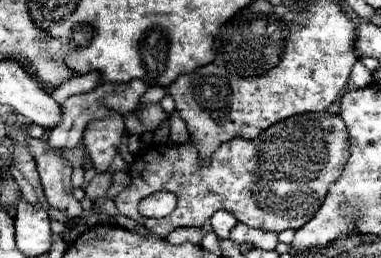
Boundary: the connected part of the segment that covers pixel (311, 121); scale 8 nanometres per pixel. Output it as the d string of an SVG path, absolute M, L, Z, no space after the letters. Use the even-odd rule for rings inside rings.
M305 113L283 119L263 131L259 139L231 139L223 143L209 167L199 163L197 147L189 141L179 147L147 147L135 155L131 185L115 197L121 215L145 225L151 233L165 237L177 227L203 227L219 209L231 211L241 223L265 231L281 233L303 227L321 207L329 185L343 173L349 157L349 139L341 115ZM157 191L169 191L177 197L177 209L163 217L151 219L137 211L141 199Z

